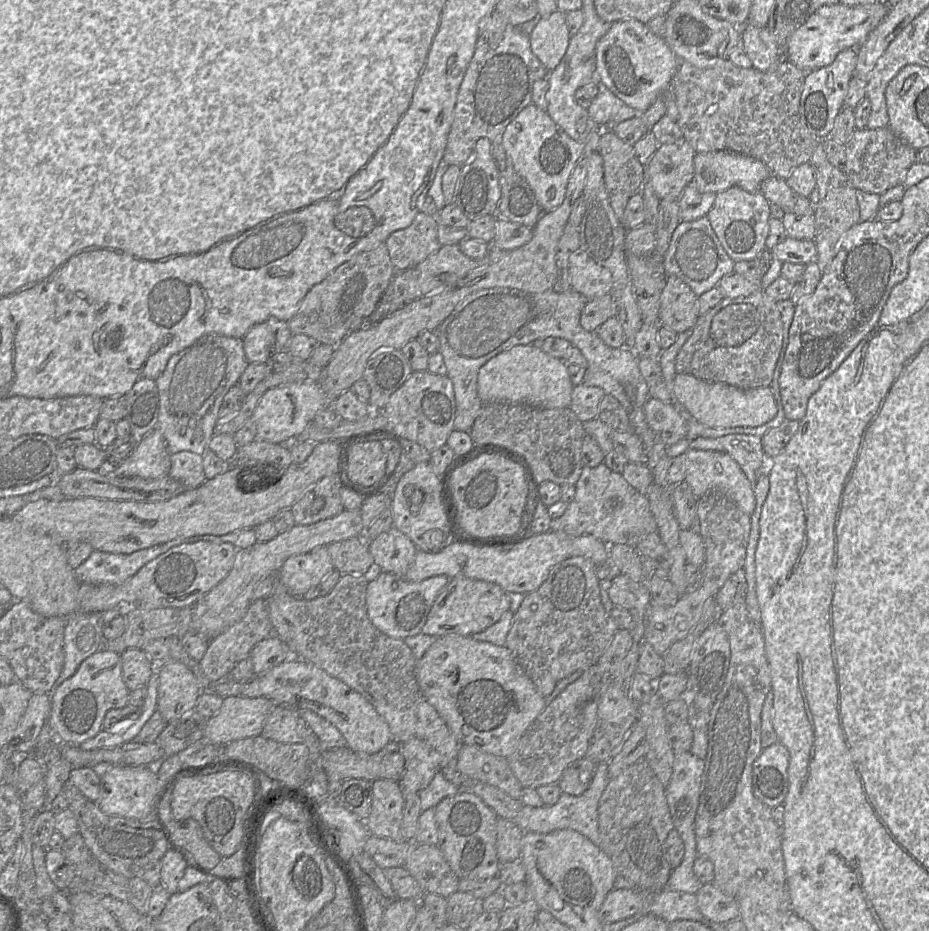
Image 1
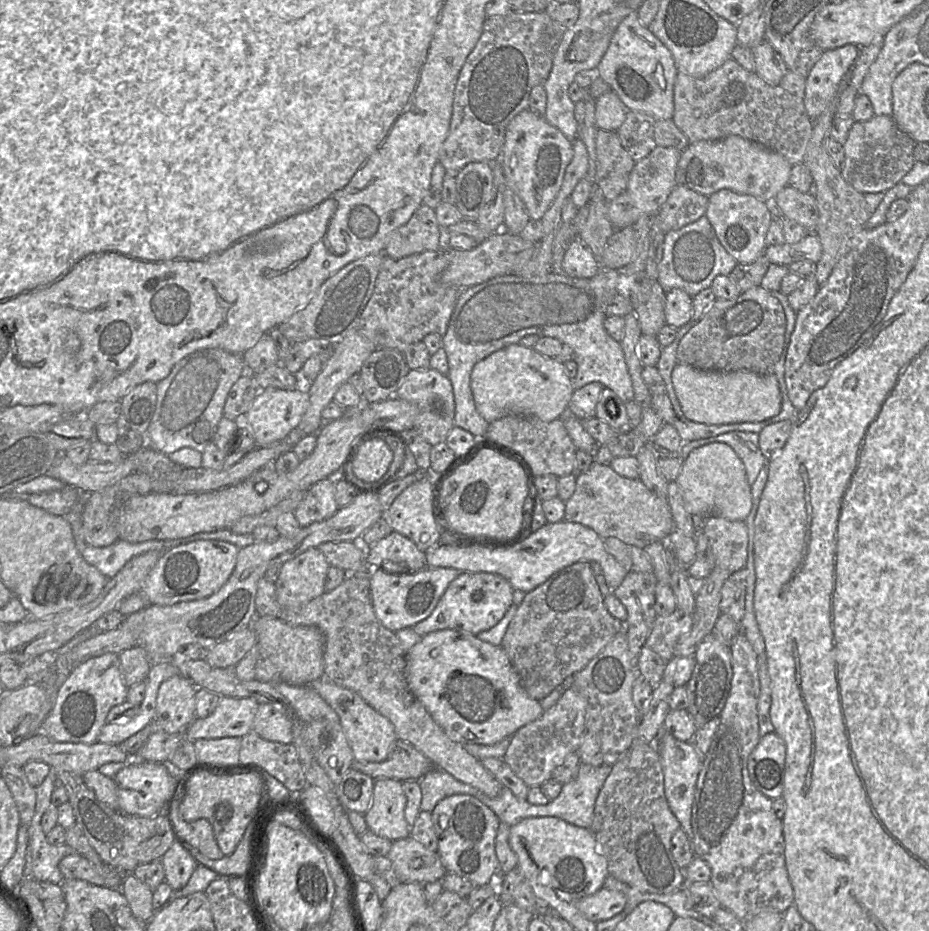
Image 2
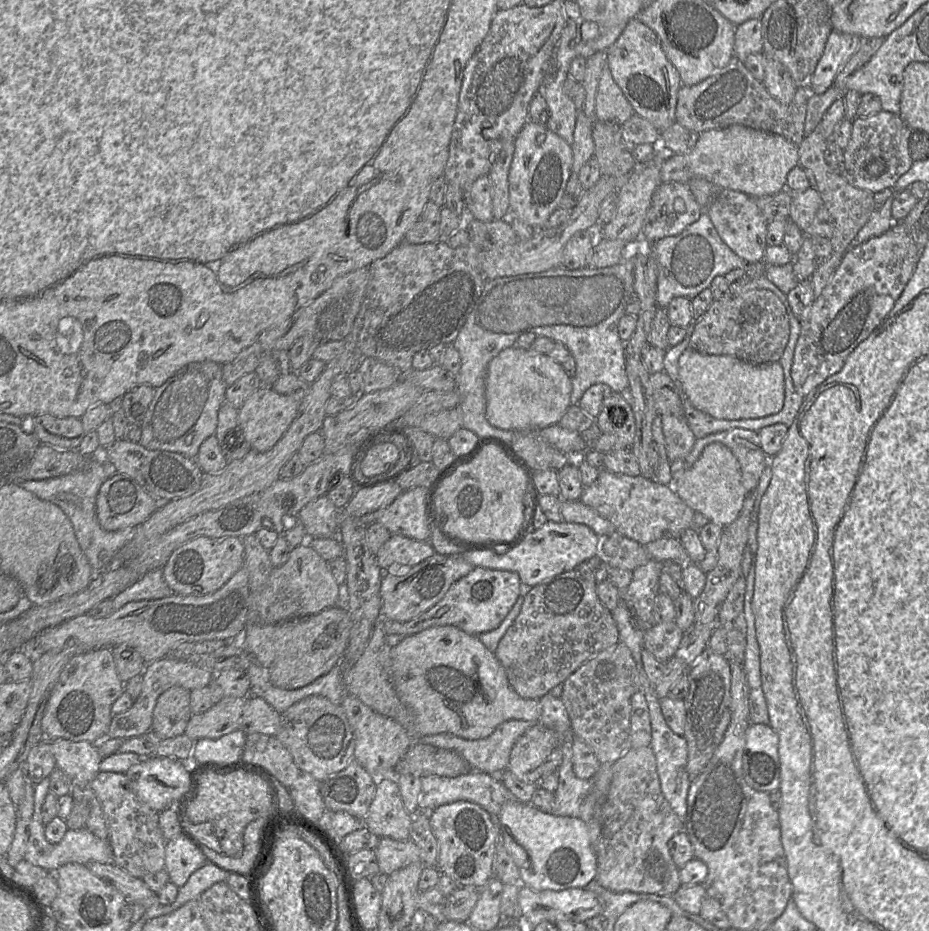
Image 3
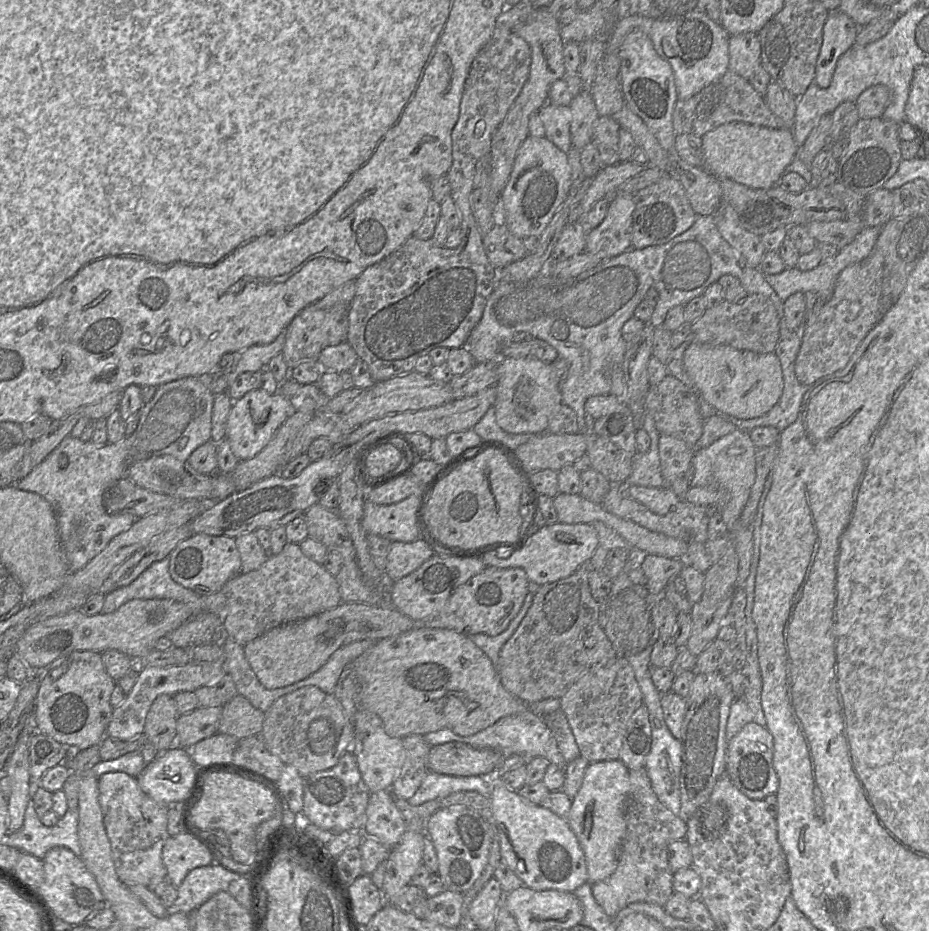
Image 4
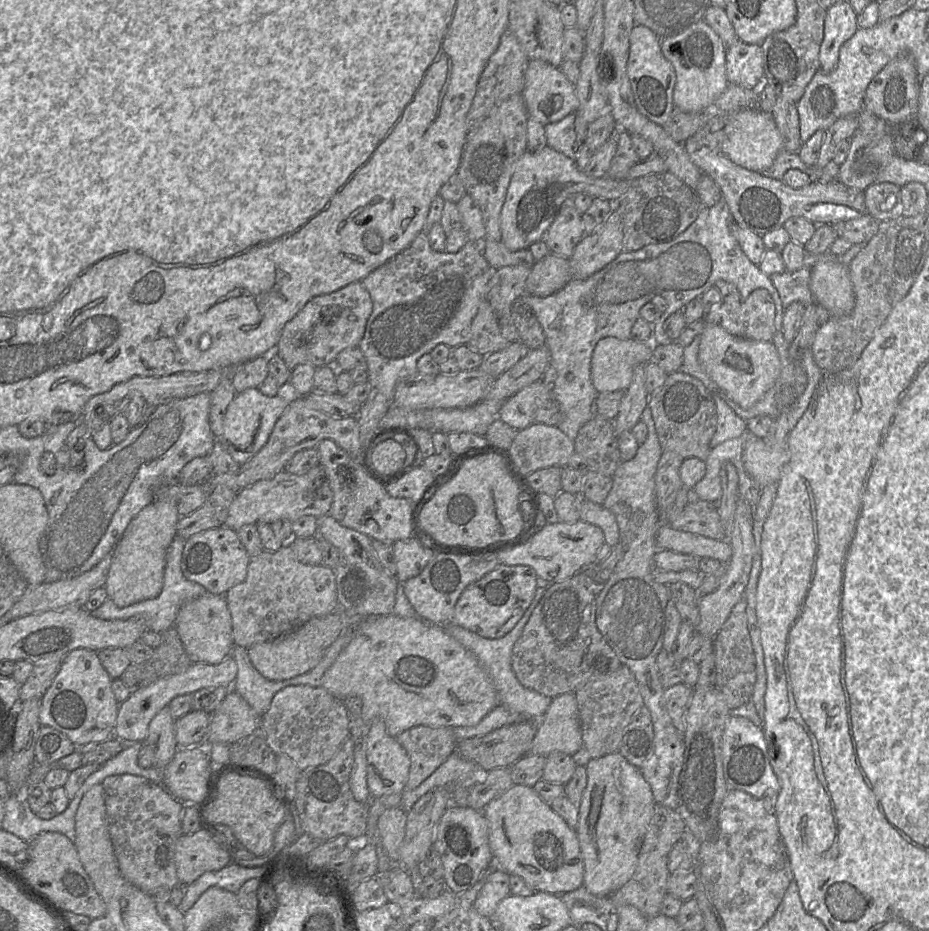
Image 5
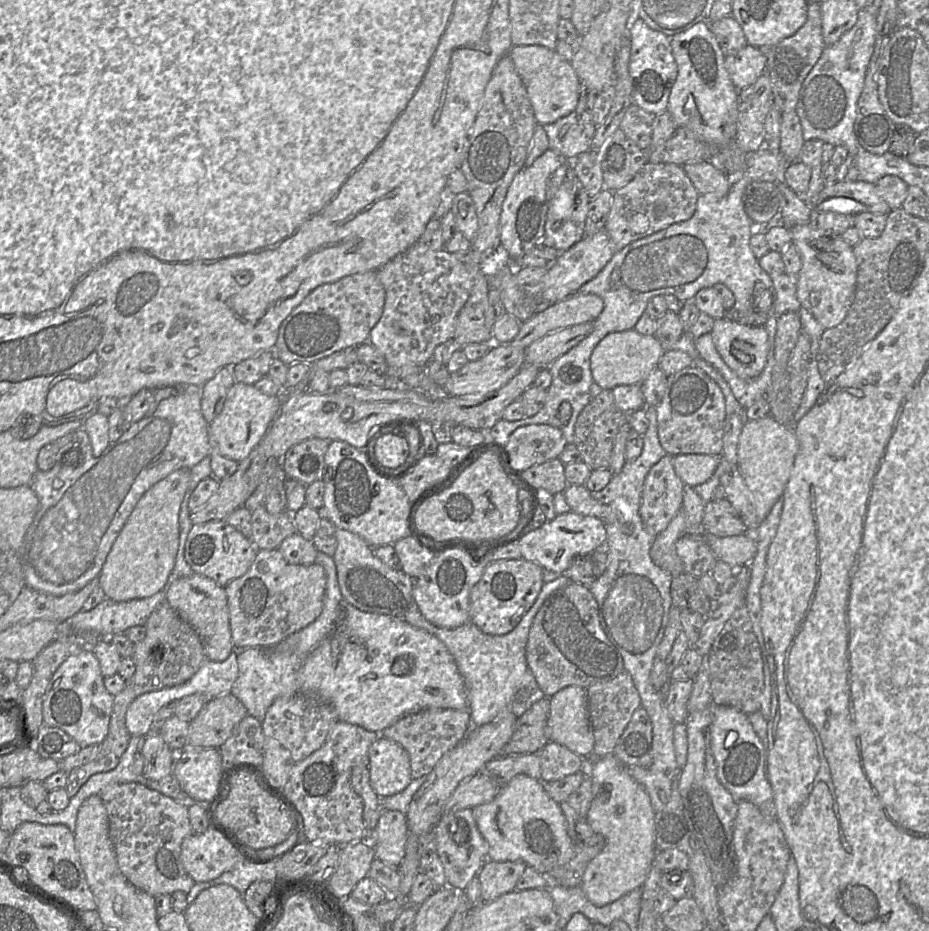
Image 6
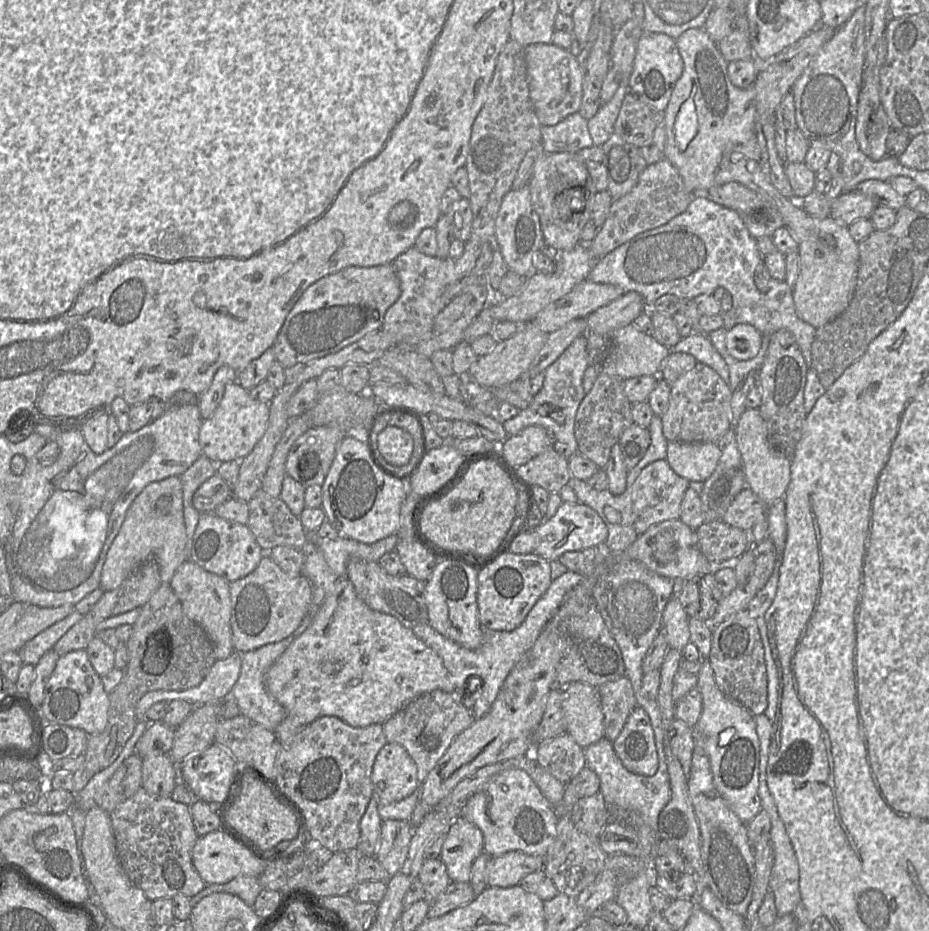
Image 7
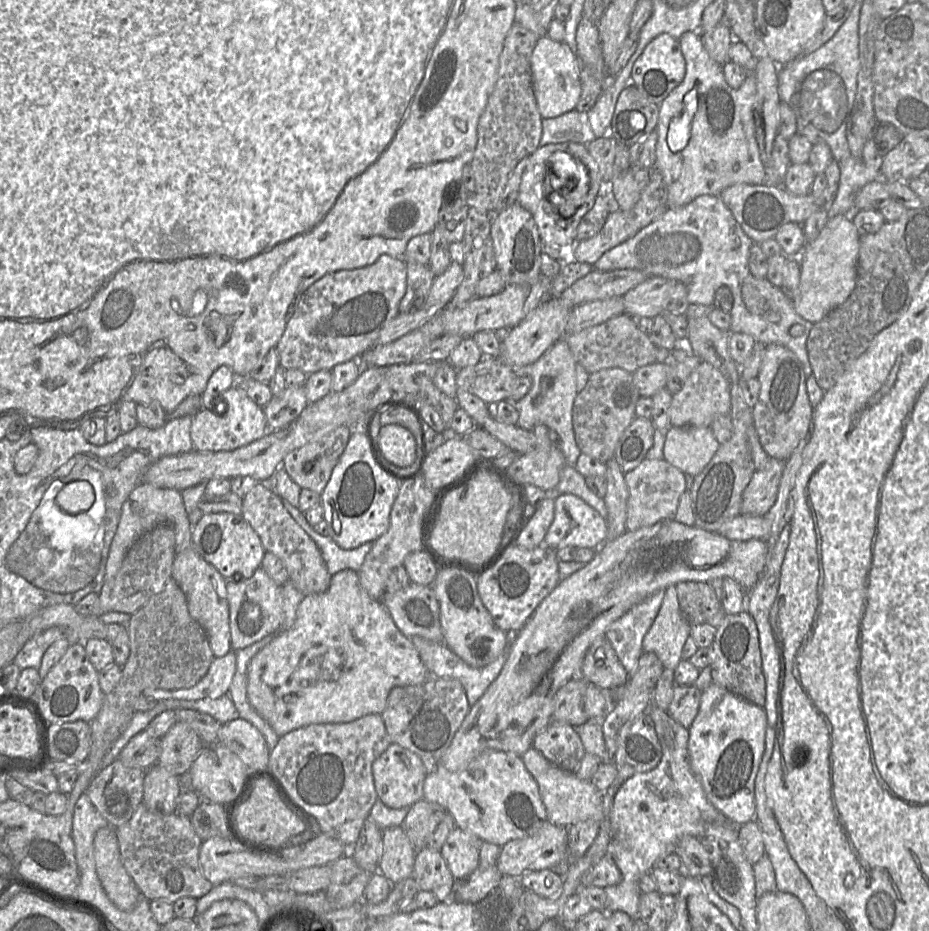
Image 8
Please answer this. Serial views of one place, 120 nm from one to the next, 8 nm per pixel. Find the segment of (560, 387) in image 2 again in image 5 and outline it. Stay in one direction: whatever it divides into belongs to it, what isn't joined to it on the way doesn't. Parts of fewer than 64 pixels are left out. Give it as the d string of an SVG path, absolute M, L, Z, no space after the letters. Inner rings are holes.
M537 380L506 399L498 418L516 430L524 429L534 422L536 410L550 398L554 398L551 387Z

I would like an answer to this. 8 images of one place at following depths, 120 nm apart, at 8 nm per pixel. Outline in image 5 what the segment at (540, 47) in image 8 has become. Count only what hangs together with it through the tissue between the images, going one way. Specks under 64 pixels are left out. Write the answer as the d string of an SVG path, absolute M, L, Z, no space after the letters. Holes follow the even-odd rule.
M529 60L525 76L522 97L529 117L543 126L557 122L570 113L575 113L579 107L575 85L573 85L559 67L542 60Z

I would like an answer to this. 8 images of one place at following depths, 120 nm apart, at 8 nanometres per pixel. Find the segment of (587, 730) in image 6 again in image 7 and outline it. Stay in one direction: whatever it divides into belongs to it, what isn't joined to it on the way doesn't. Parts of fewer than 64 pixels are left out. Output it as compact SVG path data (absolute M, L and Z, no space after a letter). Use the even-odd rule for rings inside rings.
M572 682L563 688L566 733L582 748L604 737L603 713L598 687Z

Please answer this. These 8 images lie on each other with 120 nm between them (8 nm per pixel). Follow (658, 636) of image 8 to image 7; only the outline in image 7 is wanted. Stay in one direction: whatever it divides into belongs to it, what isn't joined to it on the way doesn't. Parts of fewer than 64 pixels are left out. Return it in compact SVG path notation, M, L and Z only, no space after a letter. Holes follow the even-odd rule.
M671 597L663 611L660 630L670 648L683 651L690 642L689 619L680 602Z

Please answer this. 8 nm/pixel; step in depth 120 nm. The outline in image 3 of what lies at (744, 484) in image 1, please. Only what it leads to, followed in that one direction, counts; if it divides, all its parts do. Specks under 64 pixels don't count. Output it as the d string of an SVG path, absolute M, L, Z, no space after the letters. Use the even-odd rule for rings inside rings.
M720 442L706 445L692 467L673 482L673 488L693 511L702 513L710 522L720 526L727 526L738 517L747 495L737 458Z

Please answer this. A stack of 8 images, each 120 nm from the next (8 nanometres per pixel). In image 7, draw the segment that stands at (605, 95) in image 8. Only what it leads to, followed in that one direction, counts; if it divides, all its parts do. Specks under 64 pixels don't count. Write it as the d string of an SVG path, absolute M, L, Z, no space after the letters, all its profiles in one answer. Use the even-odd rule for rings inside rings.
M621 80L611 100L601 104L596 115L588 120L588 130L594 145L602 146L614 133L614 124L628 91L628 81L622 82Z

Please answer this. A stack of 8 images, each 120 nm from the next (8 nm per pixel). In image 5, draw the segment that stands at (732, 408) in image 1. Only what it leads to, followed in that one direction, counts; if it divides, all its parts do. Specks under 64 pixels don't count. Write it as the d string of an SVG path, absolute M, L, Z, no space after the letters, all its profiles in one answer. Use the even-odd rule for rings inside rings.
M705 323L700 337L699 362L719 388L742 408L757 403L779 378L781 361L772 342L739 338L714 323Z

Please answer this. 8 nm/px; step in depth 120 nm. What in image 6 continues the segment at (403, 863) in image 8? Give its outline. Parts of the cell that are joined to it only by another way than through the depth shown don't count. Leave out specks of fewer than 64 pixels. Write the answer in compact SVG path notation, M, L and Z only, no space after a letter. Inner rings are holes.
M383 810L376 828L370 832L375 858L398 868L405 856L408 837L406 815L395 810Z

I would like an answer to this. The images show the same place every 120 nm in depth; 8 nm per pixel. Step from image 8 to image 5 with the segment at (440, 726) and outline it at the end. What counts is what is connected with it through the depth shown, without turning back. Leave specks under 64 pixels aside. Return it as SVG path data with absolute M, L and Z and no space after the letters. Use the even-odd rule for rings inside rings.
M415 726L400 733L396 740L410 759L407 790L417 788L456 751L457 746L451 727Z

